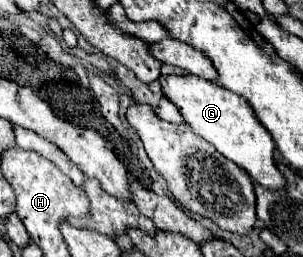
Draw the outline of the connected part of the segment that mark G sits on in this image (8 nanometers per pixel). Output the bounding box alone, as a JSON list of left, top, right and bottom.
[160,74,286,190]

